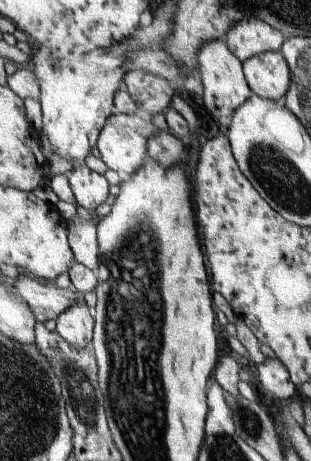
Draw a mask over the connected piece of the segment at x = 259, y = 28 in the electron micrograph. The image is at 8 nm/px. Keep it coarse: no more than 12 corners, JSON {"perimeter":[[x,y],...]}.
{"perimeter":[[238,21],[226,39],[242,62],[280,51],[284,35],[264,21]]}

